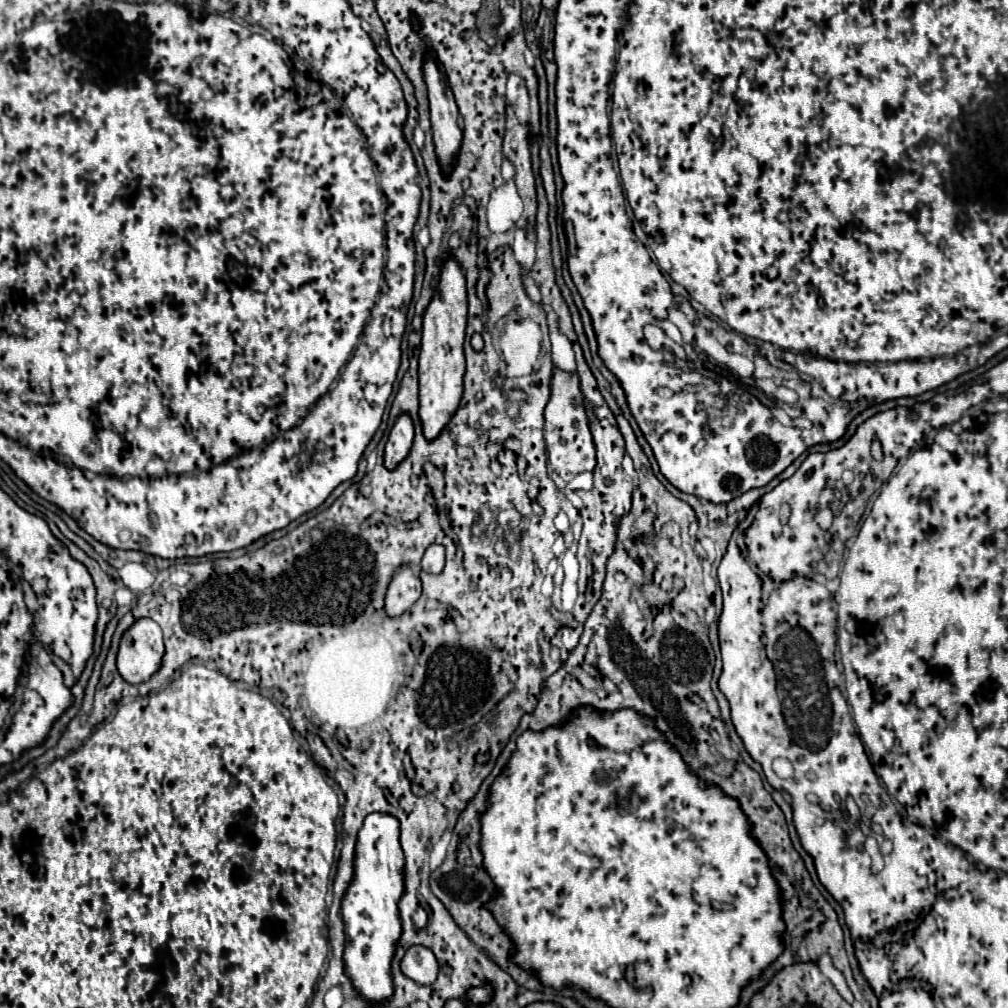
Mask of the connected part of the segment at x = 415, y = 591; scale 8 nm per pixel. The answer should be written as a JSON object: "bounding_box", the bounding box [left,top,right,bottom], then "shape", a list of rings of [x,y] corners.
{"bounding_box":[385,565,421,617],"shape":[[[401,565],[401,569],[393,575],[387,595],[385,595],[385,613],[389,617],[399,617],[413,607],[413,603],[421,597],[421,579],[411,571],[409,565]]]}

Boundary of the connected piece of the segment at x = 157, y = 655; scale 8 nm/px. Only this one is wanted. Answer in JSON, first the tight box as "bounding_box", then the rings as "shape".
{"bounding_box":[117,619,165,683],"shape":[[[137,619],[121,637],[117,671],[127,683],[147,681],[165,653],[161,627],[153,619]]]}

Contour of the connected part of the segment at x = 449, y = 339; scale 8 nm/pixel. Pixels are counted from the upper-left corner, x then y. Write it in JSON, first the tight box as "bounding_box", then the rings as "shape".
{"bounding_box":[419,257,467,439],"shape":[[[449,257],[443,261],[439,285],[423,315],[421,353],[419,353],[419,417],[427,439],[435,439],[449,423],[463,393],[463,339],[467,319],[467,285],[461,265]]]}

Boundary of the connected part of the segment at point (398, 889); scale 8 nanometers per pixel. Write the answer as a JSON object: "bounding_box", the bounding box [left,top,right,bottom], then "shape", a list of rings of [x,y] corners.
{"bounding_box":[341,813,403,1001],"shape":[[[371,813],[357,837],[355,877],[341,903],[347,947],[343,953],[347,975],[355,989],[369,1001],[385,1001],[393,995],[389,975],[395,941],[401,933],[397,901],[403,893],[403,853],[399,847],[399,821],[391,815]]]}

